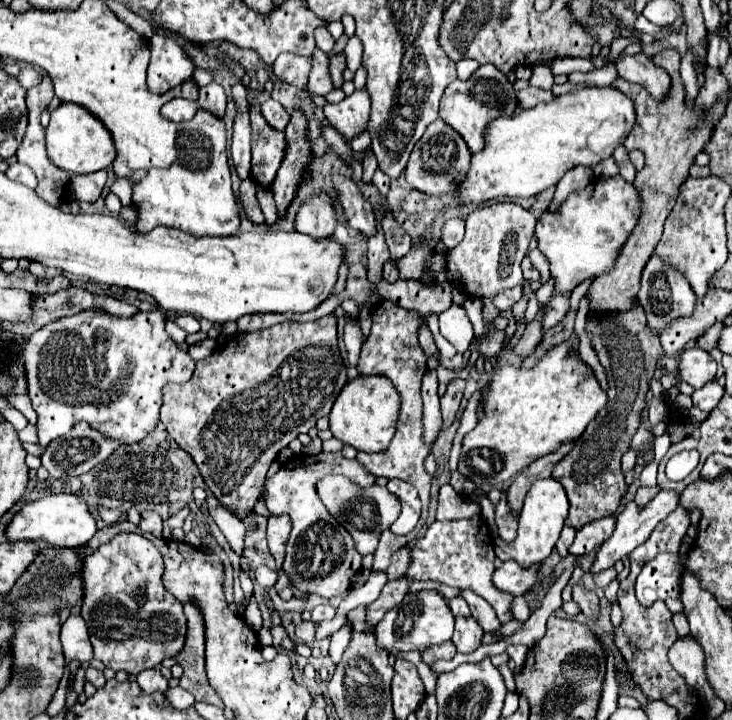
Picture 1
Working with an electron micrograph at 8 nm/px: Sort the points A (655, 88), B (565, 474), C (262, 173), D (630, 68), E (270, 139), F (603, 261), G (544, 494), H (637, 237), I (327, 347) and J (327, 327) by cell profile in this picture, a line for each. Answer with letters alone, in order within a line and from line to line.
A D
B
C E
F
G
H
I J

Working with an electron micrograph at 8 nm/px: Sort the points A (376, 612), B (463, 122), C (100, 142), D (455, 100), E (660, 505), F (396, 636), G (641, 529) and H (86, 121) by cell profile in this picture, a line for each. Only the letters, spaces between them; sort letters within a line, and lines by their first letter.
A
B D
C H
E G
F

